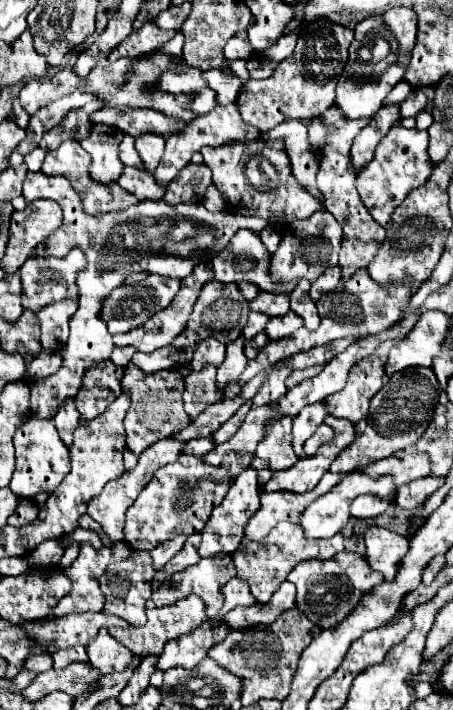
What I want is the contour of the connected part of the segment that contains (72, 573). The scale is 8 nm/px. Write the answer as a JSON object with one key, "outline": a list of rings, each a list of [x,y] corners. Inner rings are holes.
{"outline":[[[115,543],[113,547],[101,547],[101,549],[95,549],[95,547],[79,547],[79,555],[77,559],[73,561],[73,565],[69,569],[63,569],[63,573],[71,579],[73,583],[73,589],[71,589],[71,595],[63,597],[57,605],[55,605],[55,611],[53,615],[69,615],[69,613],[87,613],[87,611],[101,611],[103,609],[103,595],[99,591],[99,577],[103,575],[105,567],[113,561],[113,559],[125,559],[127,555],[131,553],[131,549],[125,545],[125,543]]]}

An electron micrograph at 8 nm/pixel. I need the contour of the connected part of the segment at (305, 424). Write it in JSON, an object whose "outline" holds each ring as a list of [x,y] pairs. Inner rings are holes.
{"outline":[[[319,401],[303,407],[303,411],[299,411],[299,415],[293,419],[293,447],[299,457],[303,457],[303,443],[315,433],[327,415],[327,403]]]}

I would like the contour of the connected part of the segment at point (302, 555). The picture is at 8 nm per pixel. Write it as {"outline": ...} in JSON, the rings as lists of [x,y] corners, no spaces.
{"outline":[[[279,523],[265,539],[261,541],[249,541],[243,539],[239,549],[231,555],[237,577],[245,579],[251,587],[253,597],[257,603],[267,603],[271,595],[277,591],[277,587],[287,579],[289,571],[295,567],[295,563],[305,559],[331,559],[335,553],[343,551],[343,535],[335,535],[333,539],[303,539],[303,529],[293,523]]]}

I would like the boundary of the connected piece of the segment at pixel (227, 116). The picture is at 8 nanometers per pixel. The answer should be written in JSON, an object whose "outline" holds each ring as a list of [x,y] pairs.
{"outline":[[[235,103],[215,107],[207,115],[195,117],[183,131],[179,131],[175,135],[169,135],[163,159],[157,167],[157,179],[159,179],[159,183],[167,185],[179,173],[179,169],[183,169],[191,161],[191,155],[197,153],[201,147],[221,147],[221,145],[229,145],[229,143],[249,143],[249,141],[257,141],[261,137],[263,137],[263,131],[259,131],[257,127],[247,127],[243,123],[243,119],[239,119],[239,111],[237,111]]]}

